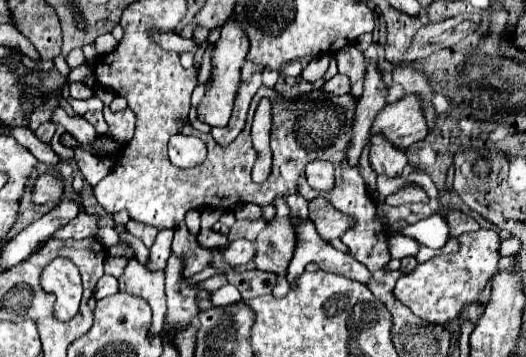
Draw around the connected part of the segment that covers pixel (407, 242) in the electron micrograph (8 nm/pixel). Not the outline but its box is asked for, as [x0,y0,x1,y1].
[388,234,419,259]

